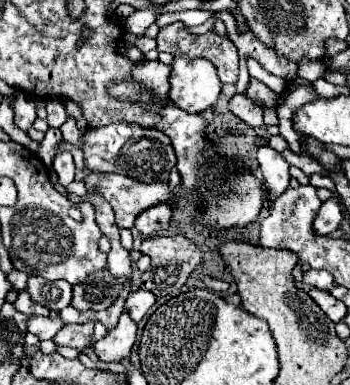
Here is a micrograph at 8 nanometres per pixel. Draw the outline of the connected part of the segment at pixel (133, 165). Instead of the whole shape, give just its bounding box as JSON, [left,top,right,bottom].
[81,123,175,183]

